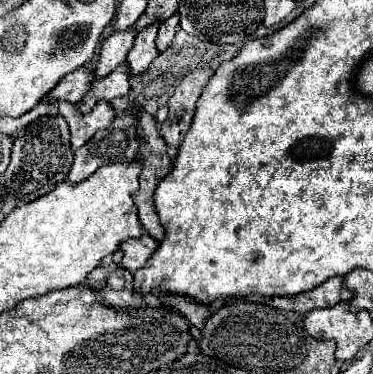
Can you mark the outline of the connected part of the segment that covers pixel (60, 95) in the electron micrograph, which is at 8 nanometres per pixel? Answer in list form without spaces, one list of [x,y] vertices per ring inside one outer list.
[[[81,67],[73,73],[65,75],[65,79],[61,79],[61,83],[57,83],[57,87],[47,95],[47,99],[65,99],[65,101],[77,103],[87,95],[87,91],[95,79],[97,77],[93,75],[93,69]]]

